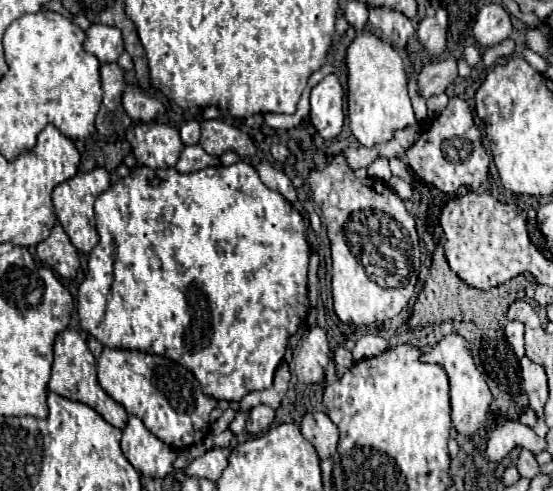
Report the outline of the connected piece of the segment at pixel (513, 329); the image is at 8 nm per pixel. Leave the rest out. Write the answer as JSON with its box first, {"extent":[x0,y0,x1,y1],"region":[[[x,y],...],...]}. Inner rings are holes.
{"extent":[506,322,524,358],"region":[[[508,322],[506,324],[506,338],[512,344],[518,358],[524,356],[524,324],[522,322]]]}

